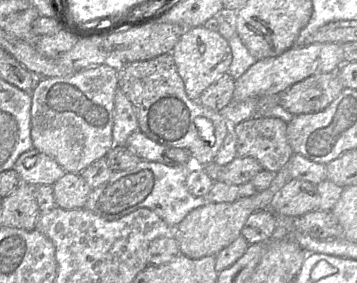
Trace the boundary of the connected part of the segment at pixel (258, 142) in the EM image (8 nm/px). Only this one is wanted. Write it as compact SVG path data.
M254 116L232 127L237 156L256 159L264 170L277 173L294 154L287 138L288 123L279 117Z

